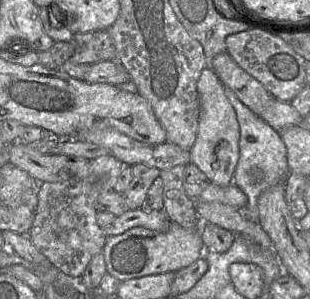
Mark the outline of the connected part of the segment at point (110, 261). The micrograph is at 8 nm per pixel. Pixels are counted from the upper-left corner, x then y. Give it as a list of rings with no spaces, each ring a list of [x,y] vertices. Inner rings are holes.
[[[171,222],[166,232],[135,227],[123,234],[107,237],[102,250],[107,273],[121,282],[144,276],[177,272],[204,256],[206,246],[197,230]]]

